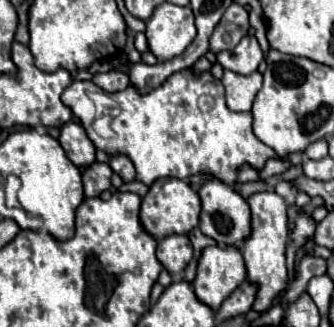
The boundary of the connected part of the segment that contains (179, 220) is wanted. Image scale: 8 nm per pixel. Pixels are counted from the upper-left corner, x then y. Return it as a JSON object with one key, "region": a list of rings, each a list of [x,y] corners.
{"region":[[[161,178],[143,196],[139,218],[145,232],[161,240],[171,234],[187,234],[189,230],[193,230],[199,224],[199,212],[201,212],[201,200],[197,198],[197,192],[191,188],[189,182],[179,178]]]}

